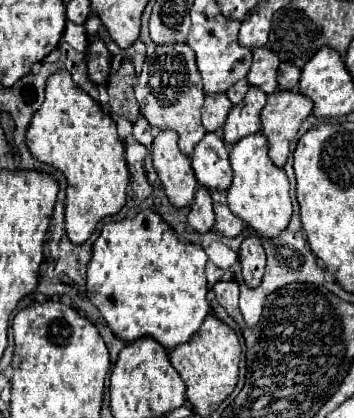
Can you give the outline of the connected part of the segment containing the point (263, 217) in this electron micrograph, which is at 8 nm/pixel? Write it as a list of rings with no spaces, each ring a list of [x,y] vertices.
[[[252,134],[242,138],[230,150],[230,166],[234,172],[232,184],[228,188],[228,206],[230,210],[242,218],[250,228],[258,232],[262,238],[276,238],[282,230],[286,230],[292,218],[292,202],[288,194],[288,178],[284,170],[276,168],[268,160],[268,144],[264,134]]]

